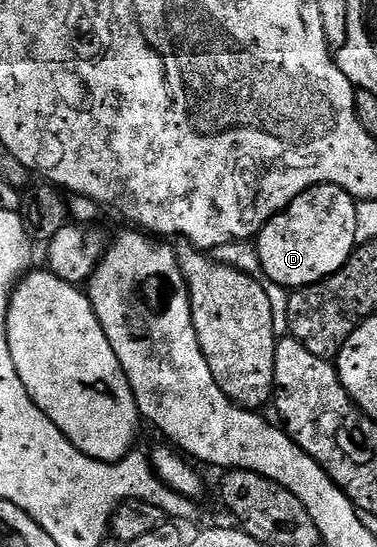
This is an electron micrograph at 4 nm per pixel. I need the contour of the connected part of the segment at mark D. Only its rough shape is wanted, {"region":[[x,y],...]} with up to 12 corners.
{"region":[[305,190],[257,237],[263,275],[294,290],[357,245],[357,201]]}

